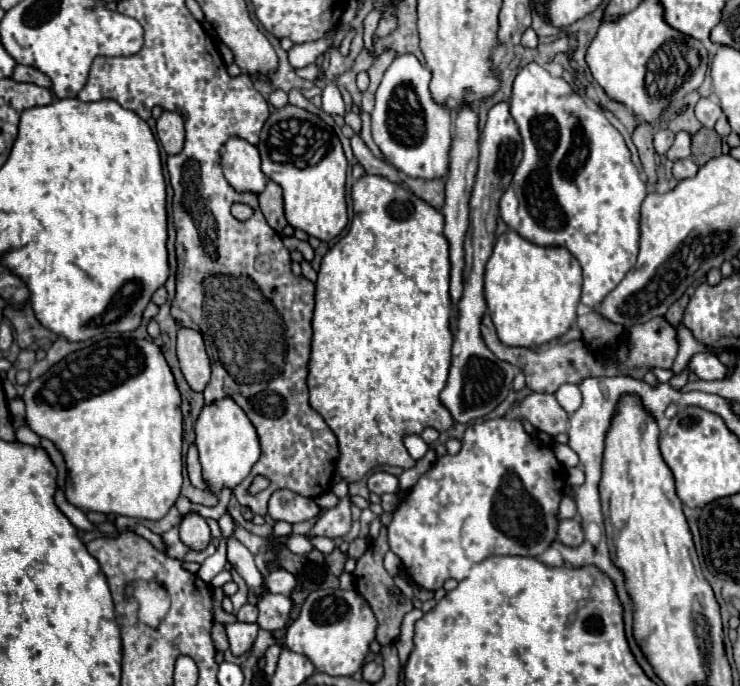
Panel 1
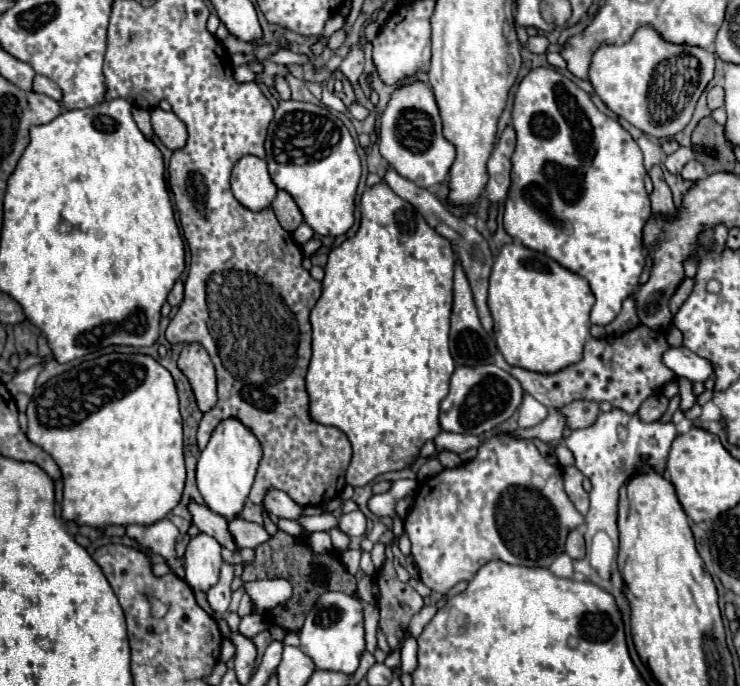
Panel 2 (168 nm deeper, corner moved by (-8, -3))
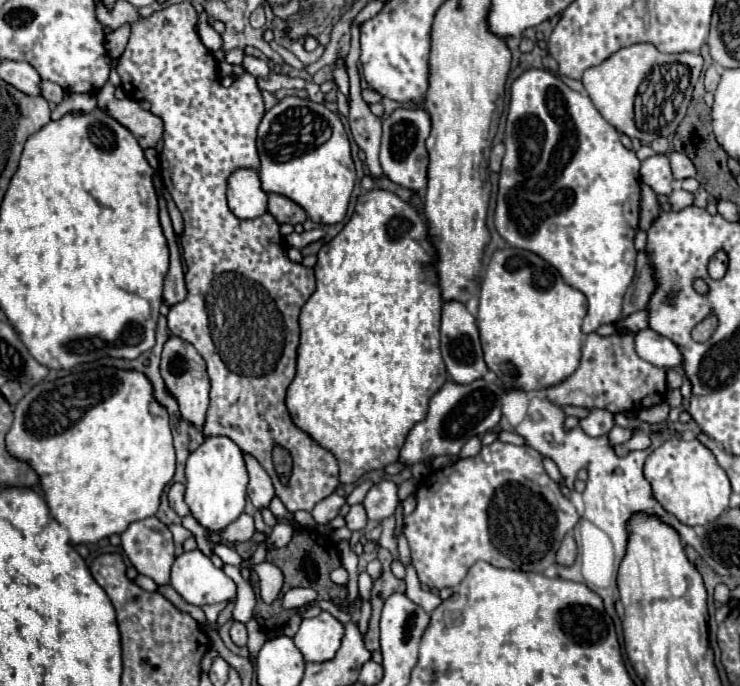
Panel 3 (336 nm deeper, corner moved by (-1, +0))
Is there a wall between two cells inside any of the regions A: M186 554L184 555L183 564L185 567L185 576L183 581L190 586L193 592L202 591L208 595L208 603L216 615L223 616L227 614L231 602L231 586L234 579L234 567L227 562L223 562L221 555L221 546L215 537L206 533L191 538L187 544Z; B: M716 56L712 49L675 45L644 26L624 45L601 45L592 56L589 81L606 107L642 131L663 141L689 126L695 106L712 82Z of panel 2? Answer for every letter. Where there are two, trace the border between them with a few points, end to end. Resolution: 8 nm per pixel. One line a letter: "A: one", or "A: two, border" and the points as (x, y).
A: two, border (223, 562), (217, 582), (207, 592)
B: one

